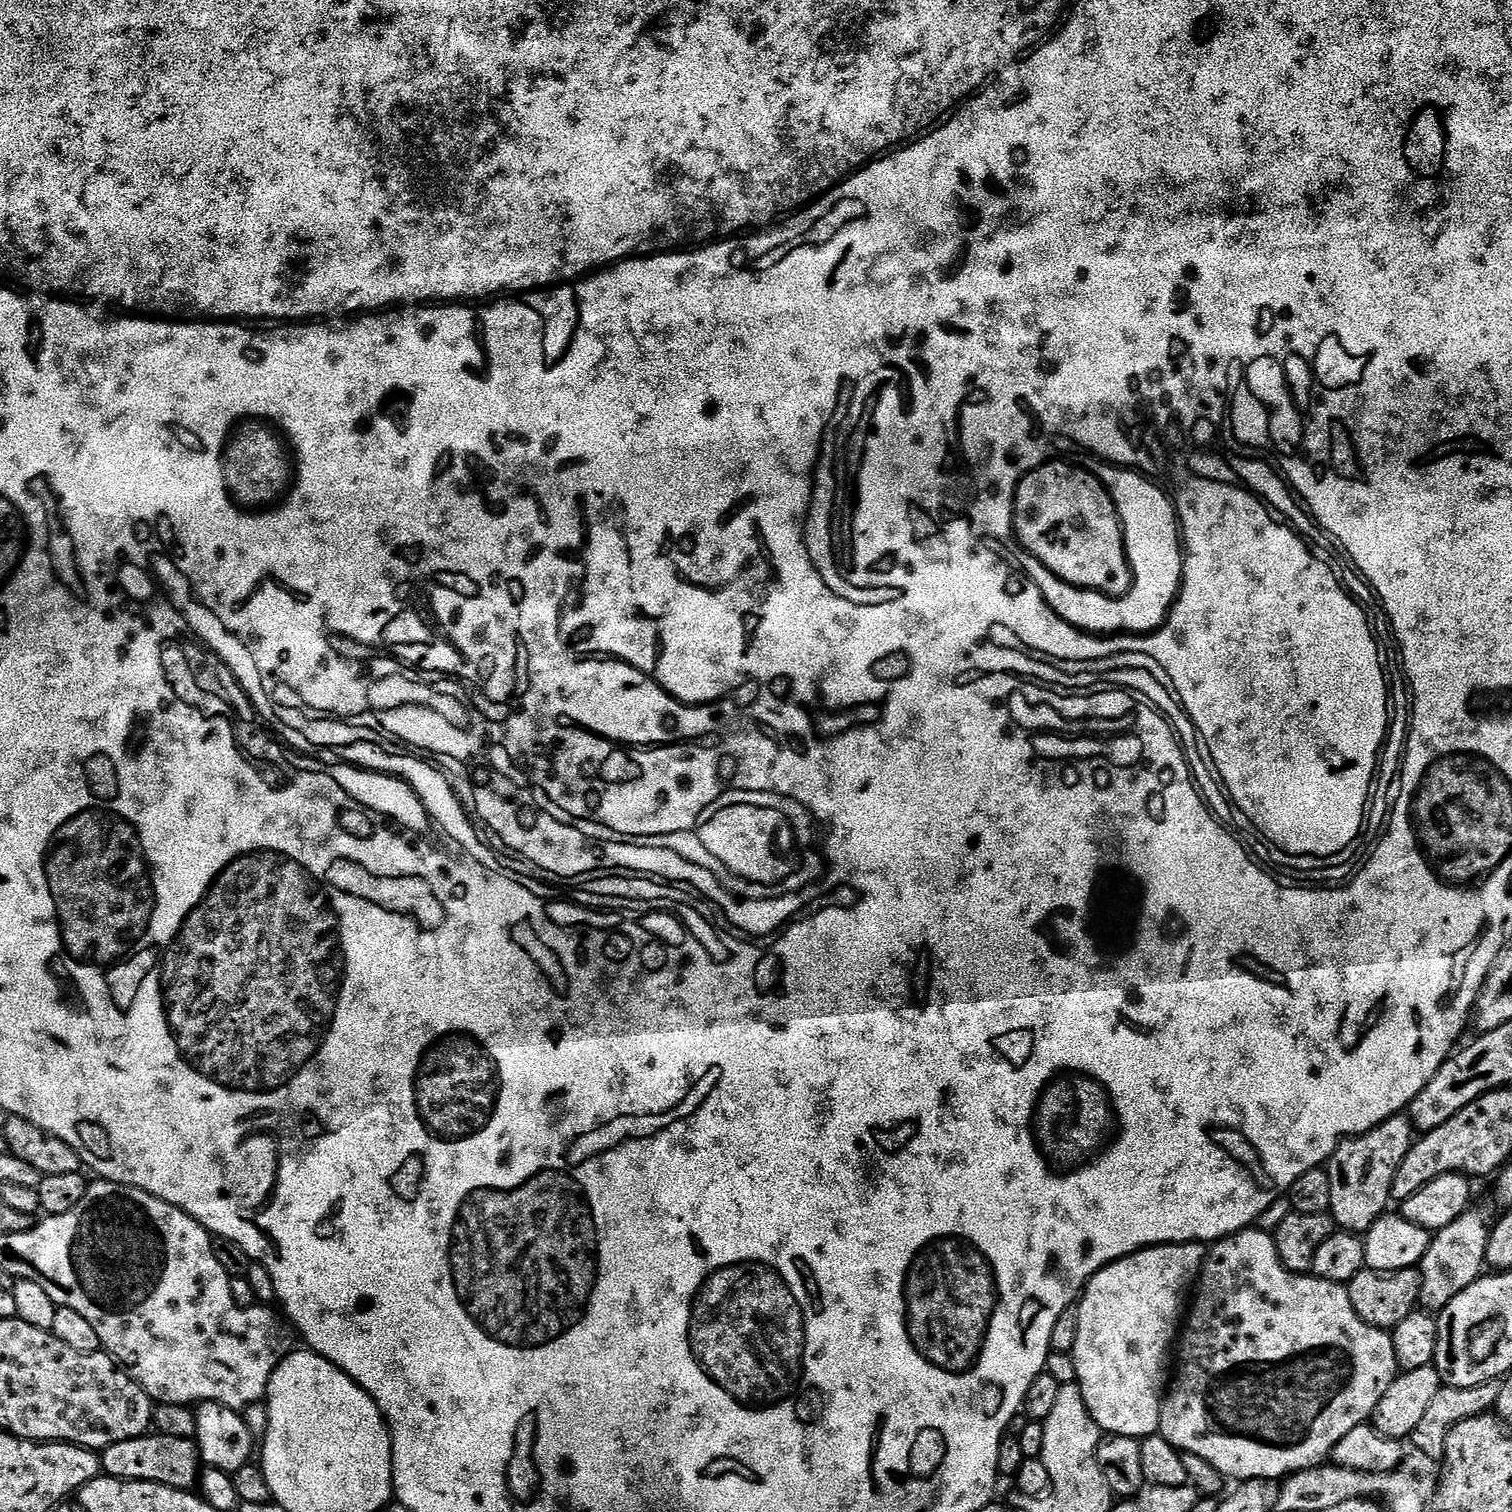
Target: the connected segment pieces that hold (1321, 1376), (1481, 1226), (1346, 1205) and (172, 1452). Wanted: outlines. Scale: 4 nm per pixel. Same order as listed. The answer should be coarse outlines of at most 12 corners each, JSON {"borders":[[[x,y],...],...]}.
{"borders":[[[1259,1226],[1207,1249],[1159,1435],[1321,1467],[1398,1375]],[[1464,1212],[1420,1261],[1423,1307],[1439,1310],[1486,1268],[1490,1220]],[[1392,1116],[1341,1140],[1326,1164],[1330,1215],[1367,1233],[1389,1211],[1413,1143]],[[159,1434],[114,1442],[102,1468],[116,1480],[195,1489],[195,1439]]]}

